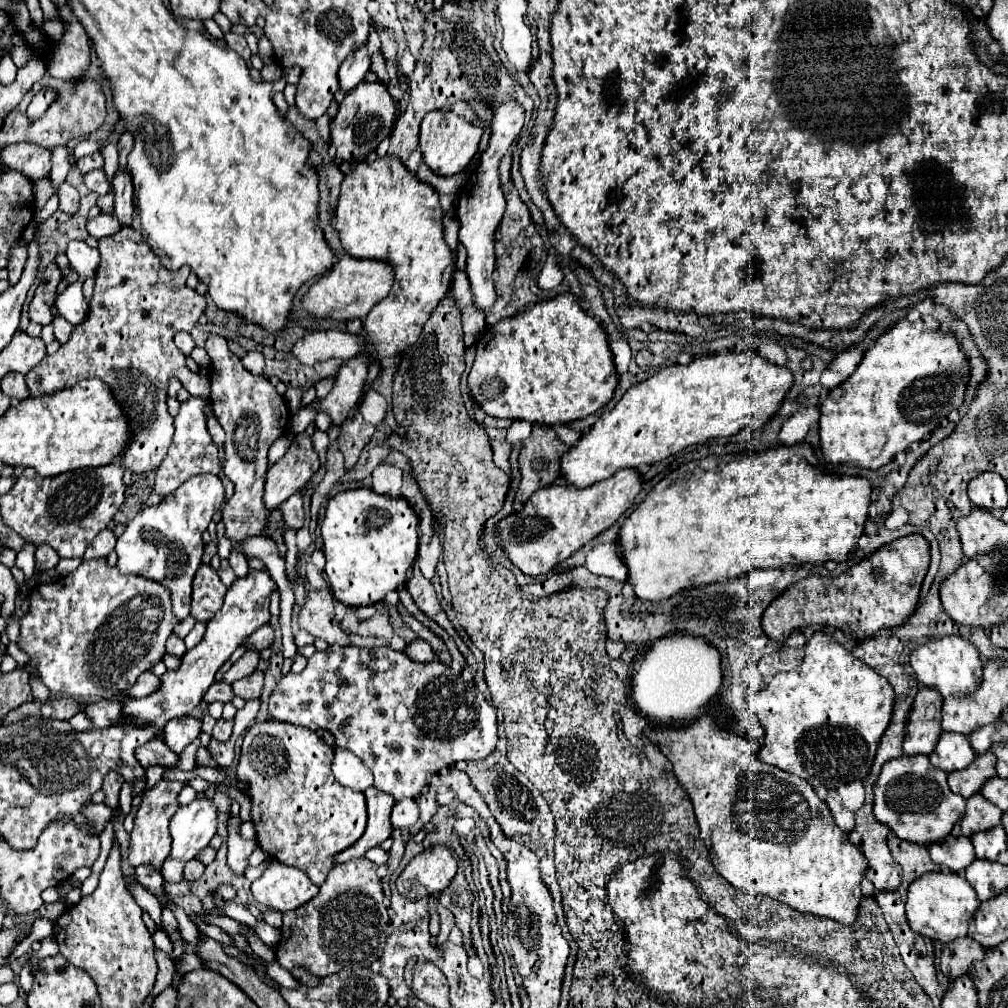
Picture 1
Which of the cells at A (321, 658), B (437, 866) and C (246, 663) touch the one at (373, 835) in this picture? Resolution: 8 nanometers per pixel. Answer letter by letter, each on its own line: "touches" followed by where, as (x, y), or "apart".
A: touches (385, 792)
B: apart
C: apart

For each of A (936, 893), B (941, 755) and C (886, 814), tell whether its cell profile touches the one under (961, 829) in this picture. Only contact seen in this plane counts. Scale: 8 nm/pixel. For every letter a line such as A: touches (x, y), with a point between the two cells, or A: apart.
A: apart
B: apart
C: touches (961, 818)

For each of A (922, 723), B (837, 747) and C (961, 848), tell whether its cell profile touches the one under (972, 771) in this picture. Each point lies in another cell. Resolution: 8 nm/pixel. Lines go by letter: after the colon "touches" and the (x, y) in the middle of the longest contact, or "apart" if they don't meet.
A: apart
B: apart
C: apart

